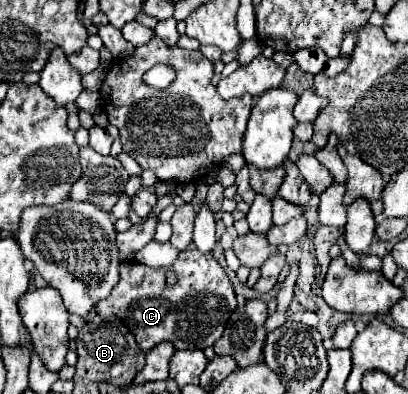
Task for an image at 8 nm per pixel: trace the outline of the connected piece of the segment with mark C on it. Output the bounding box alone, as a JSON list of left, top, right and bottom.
[96,245,236,353]

